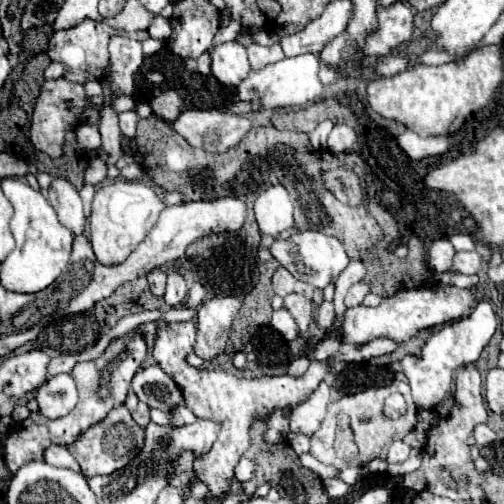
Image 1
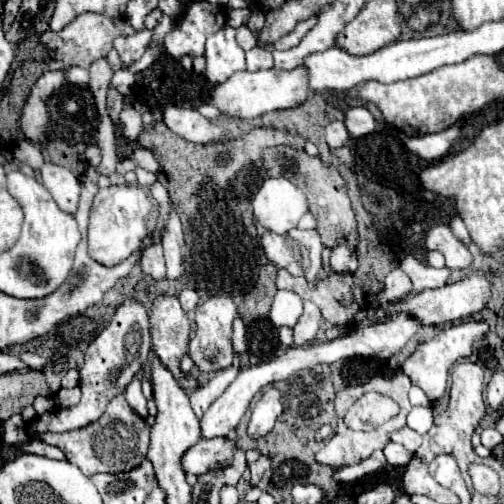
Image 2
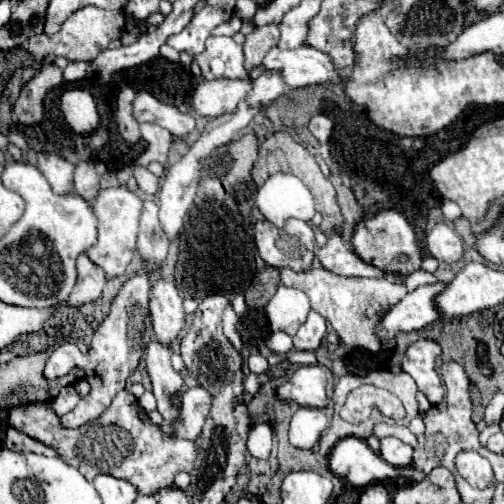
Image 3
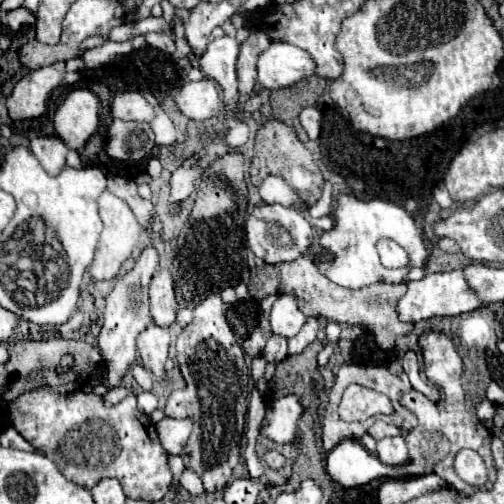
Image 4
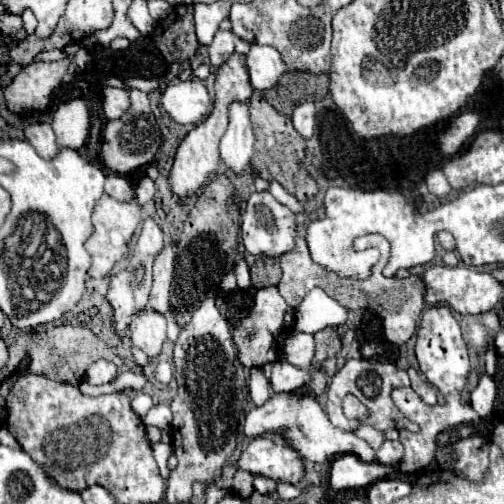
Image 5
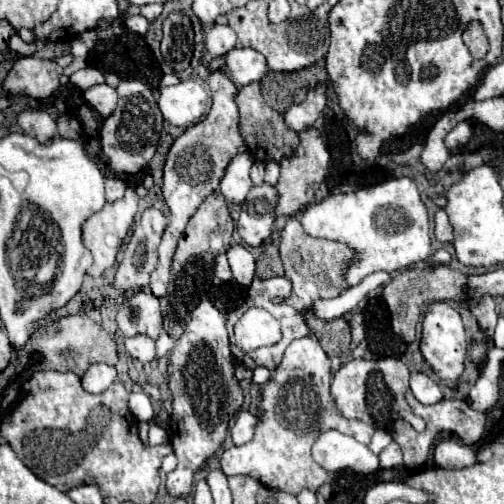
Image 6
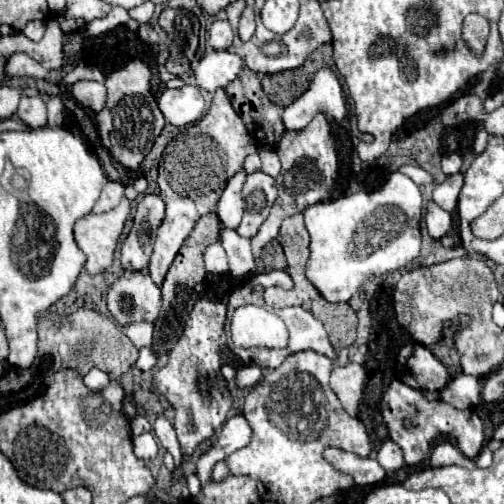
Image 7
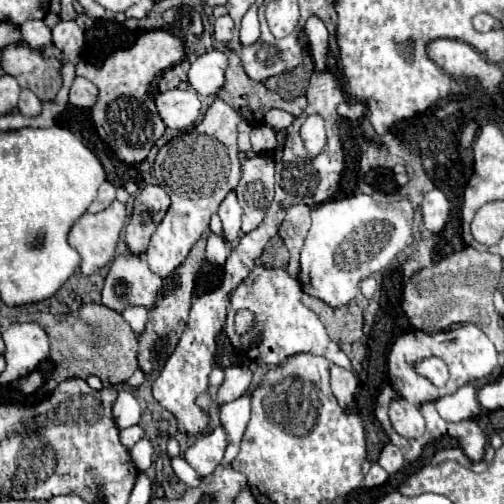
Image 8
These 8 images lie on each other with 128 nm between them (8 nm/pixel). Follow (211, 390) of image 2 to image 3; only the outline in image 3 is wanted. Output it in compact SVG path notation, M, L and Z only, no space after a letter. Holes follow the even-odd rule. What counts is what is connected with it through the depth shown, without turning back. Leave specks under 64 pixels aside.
M228 304L228 308L224 310L224 316L222 316L222 322L224 322L224 334L230 338L230 342L234 344L234 348L240 352L242 350L242 342L240 342L240 336L236 332L236 322L238 322L238 316L232 308L232 304ZM196 386L190 388L182 394L182 410L180 416L176 418L176 436L174 438L184 438L184 440L196 440L202 424L208 416L208 410L212 406L212 396Z

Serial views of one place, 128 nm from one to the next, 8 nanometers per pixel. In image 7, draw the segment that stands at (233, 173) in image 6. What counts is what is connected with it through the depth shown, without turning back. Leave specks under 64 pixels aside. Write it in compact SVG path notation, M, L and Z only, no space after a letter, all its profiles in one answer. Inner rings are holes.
M240 170L230 182L228 186L224 188L224 194L218 202L218 220L226 226L226 228L232 228L236 230L240 226L240 220L242 220L242 212L244 212L244 198L240 194L242 190L242 184L246 180L246 172Z

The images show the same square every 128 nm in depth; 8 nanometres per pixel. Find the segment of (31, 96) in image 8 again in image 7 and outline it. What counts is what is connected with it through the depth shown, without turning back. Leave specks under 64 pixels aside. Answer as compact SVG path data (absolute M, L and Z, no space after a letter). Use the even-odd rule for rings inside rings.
M22 96L18 106L18 116L24 124L32 128L42 128L46 126L46 104L40 98Z

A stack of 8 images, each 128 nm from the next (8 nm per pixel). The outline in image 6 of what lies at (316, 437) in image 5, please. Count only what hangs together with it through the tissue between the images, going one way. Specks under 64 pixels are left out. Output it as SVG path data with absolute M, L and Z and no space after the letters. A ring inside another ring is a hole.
M240 412L232 424L232 442L236 446L242 446L252 440L256 426L256 416L252 412ZM338 430L322 432L312 446L312 456L324 470L334 474L356 472L356 476L370 476L380 470L378 456L368 446Z

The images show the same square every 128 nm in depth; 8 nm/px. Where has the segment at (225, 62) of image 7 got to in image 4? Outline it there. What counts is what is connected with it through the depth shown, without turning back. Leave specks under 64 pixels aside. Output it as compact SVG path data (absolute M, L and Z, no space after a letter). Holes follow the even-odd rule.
M274 42L258 56L258 86L276 90L314 74L312 58L286 42Z

